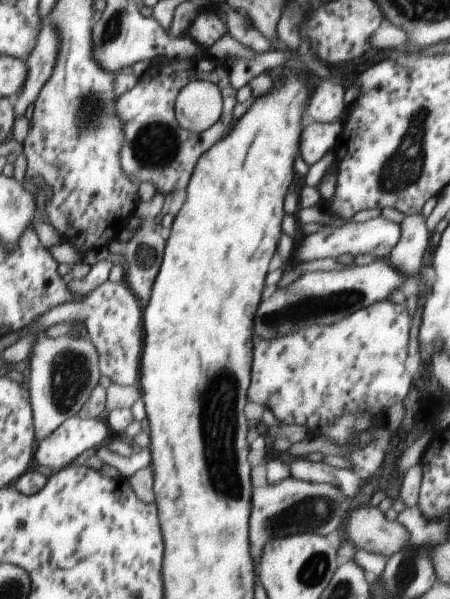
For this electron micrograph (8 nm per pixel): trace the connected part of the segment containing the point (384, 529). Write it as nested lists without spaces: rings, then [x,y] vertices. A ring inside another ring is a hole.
[[[357,507],[345,519],[347,537],[357,548],[386,558],[393,557],[409,541],[409,533],[397,520],[387,519],[376,507]]]

